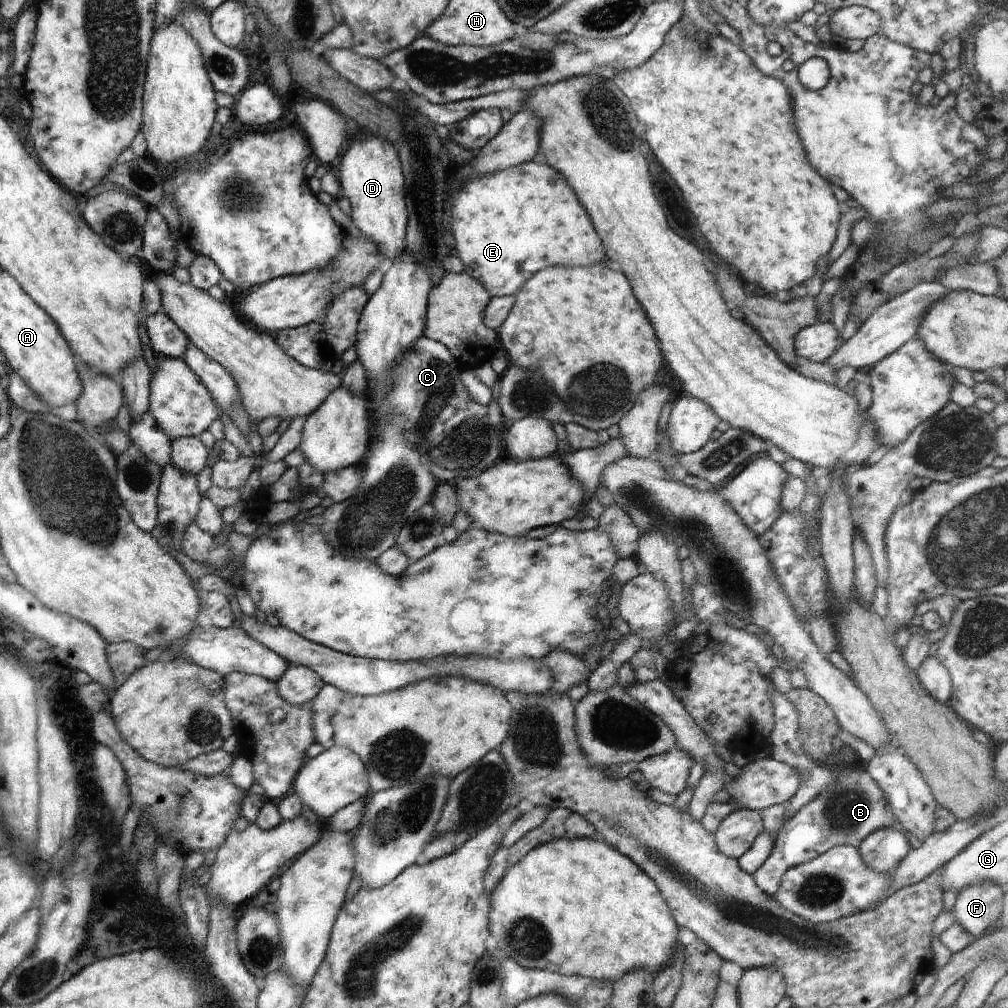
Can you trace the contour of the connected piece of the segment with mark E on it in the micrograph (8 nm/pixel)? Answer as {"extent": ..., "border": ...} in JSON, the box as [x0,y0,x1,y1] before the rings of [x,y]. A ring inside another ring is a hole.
{"extent":[449,159,606,297],"border":[[[535,159],[492,174],[472,176],[451,191],[450,208],[449,227],[464,264],[463,272],[476,278],[491,297],[515,297],[528,278],[549,266],[587,267],[606,259],[603,242],[574,190],[546,162],[538,163]]]}

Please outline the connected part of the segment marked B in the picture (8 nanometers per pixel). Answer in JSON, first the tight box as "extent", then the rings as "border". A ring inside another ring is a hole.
{"extent":[754,766,899,897],"border":[[[853,766],[837,768],[834,782],[822,790],[814,800],[803,806],[792,818],[786,819],[774,836],[774,846],[764,864],[754,872],[756,886],[774,897],[784,873],[792,867],[804,864],[830,848],[848,845],[858,848],[866,836],[881,828],[899,827],[882,790],[868,774]]]}

